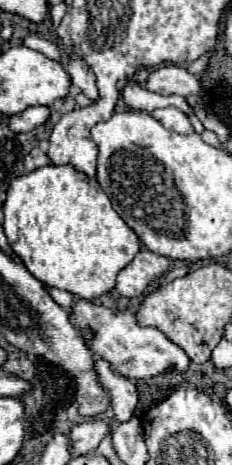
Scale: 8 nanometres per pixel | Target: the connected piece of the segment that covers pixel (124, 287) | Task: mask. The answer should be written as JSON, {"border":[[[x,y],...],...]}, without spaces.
{"border":[[[142,249],[130,265],[126,265],[116,279],[116,291],[124,297],[140,297],[146,287],[162,277],[170,267],[170,261],[148,249]]]}

